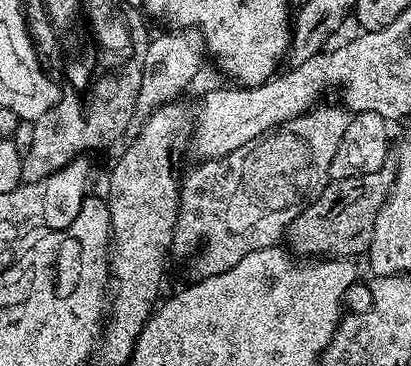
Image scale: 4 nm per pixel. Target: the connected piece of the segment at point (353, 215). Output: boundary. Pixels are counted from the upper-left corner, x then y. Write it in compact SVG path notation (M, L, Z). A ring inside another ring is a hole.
M384 165L373 173L365 173L357 177L336 179L293 220L285 232L285 243L292 255L296 257L334 257L336 259L351 259L360 255L366 256L373 241L373 229L377 225L377 213L381 213L381 205L385 205L387 195L395 180L395 167Z

